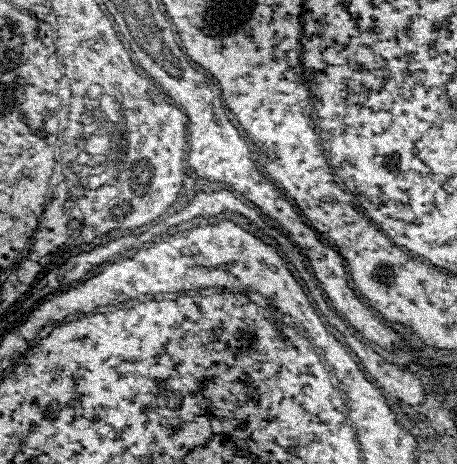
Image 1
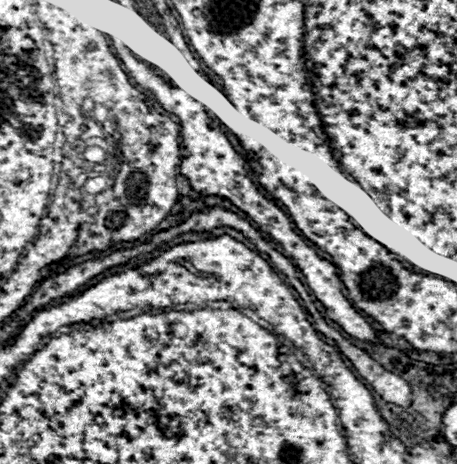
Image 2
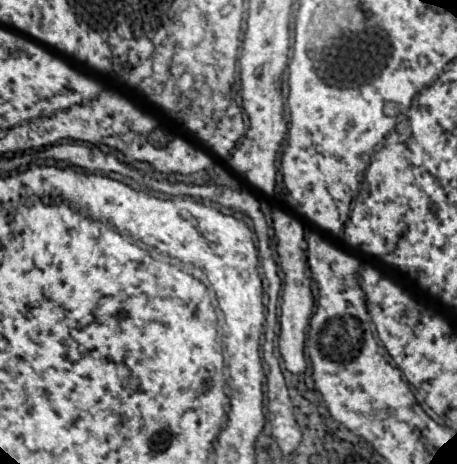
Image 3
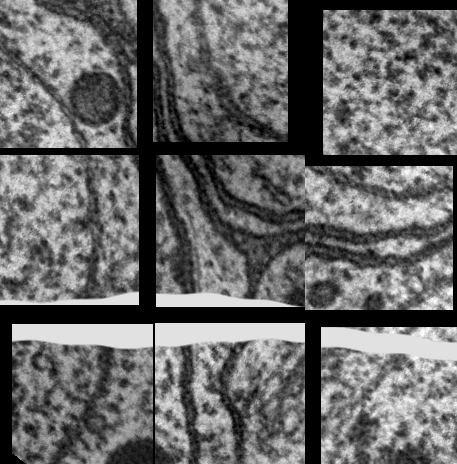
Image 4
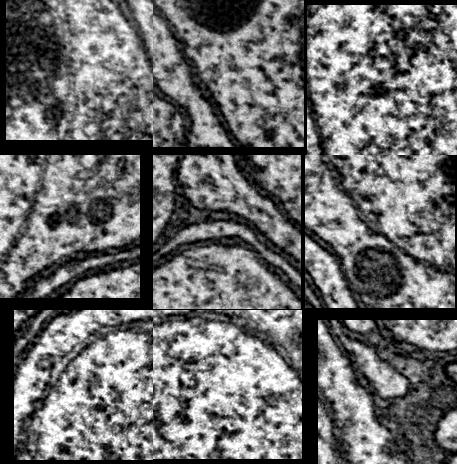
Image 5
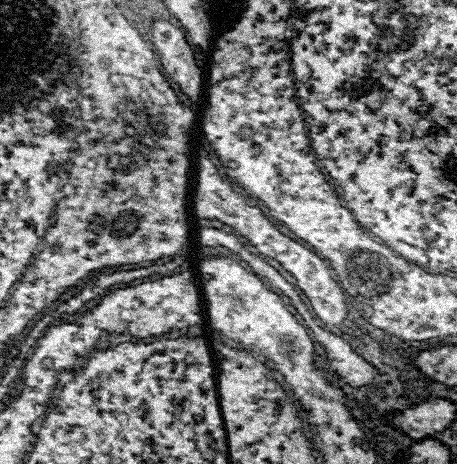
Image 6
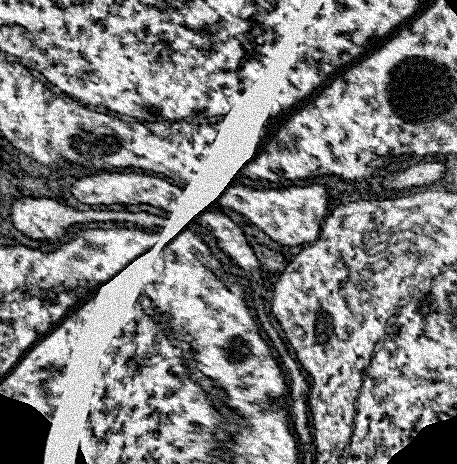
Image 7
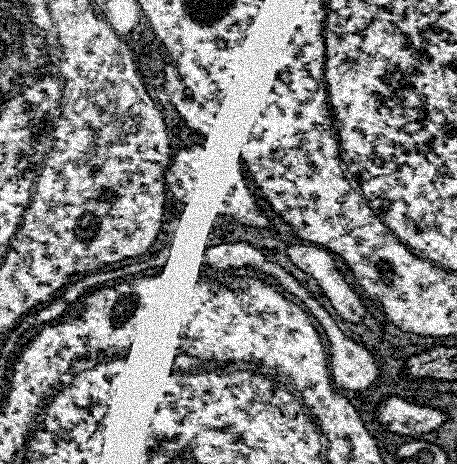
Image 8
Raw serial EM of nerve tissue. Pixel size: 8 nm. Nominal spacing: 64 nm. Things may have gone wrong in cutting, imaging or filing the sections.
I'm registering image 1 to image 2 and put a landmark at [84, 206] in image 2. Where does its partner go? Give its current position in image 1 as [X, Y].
[87, 201]

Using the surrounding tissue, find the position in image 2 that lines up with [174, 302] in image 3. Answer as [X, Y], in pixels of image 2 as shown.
[220, 347]

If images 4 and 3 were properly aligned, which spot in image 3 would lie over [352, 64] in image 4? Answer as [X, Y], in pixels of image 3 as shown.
[103, 363]

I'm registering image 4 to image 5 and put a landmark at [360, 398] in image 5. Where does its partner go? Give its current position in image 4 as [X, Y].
[173, 4]

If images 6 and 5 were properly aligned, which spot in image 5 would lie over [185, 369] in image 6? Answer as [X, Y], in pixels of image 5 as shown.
[167, 364]

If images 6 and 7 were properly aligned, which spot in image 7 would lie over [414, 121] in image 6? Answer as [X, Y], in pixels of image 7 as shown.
[189, 13]

